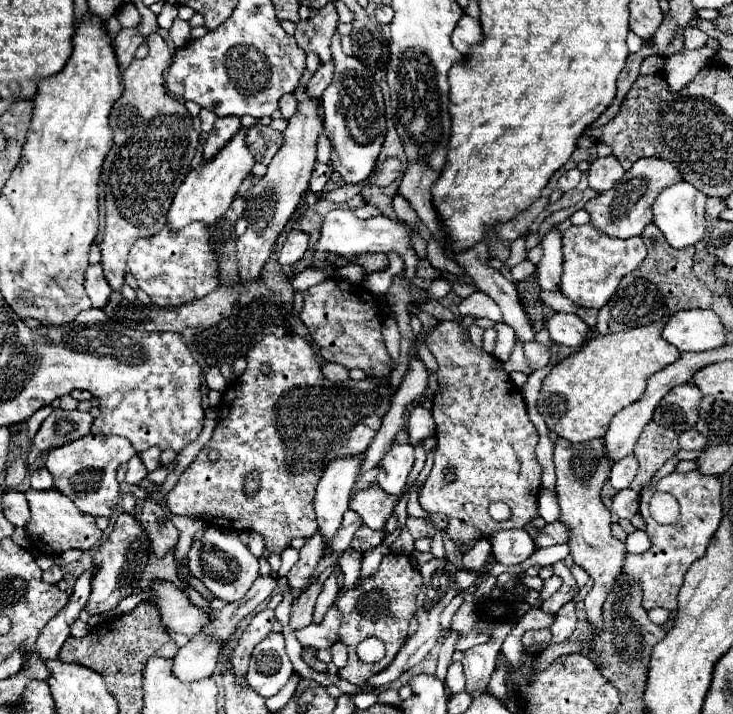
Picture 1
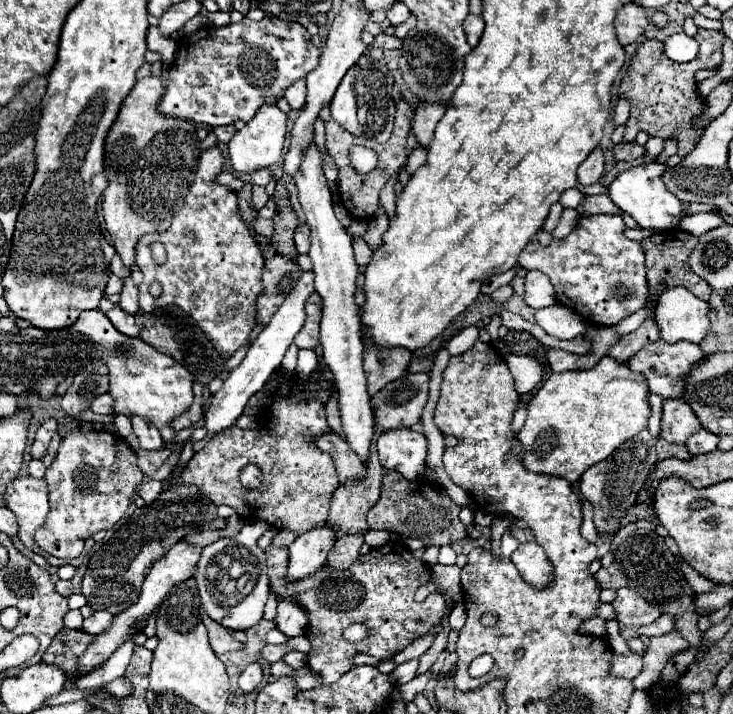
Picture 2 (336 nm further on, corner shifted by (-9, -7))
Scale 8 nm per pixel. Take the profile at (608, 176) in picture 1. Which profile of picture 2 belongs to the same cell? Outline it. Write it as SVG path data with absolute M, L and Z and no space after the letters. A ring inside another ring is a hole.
M596 146L590 156L580 164L578 168L578 182L580 184L596 184L600 182L604 174L604 154L602 154L602 148Z

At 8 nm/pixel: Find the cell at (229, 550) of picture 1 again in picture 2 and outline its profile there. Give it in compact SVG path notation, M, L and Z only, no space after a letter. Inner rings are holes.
M264 520L246 522L236 536L220 538L208 544L200 556L194 578L198 580L202 606L206 614L226 630L248 630L262 620L270 588L266 574L266 554L258 548L258 538L268 528L270 526L266 526Z

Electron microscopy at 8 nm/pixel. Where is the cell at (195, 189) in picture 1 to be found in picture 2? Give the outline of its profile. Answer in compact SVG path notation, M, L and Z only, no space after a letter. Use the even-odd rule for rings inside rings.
M262 104L256 116L246 122L244 128L236 130L234 138L228 144L230 150L230 162L236 172L240 174L252 174L254 170L268 168L282 160L284 140L286 140L286 114L276 104Z

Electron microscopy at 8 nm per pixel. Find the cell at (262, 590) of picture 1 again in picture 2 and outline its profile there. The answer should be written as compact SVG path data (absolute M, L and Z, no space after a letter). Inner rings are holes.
M324 522L318 528L298 536L290 546L290 564L288 564L288 580L300 580L322 568L328 552L336 544L336 530Z

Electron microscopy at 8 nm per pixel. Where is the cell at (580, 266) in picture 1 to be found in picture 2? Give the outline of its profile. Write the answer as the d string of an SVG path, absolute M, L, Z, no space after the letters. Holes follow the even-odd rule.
M582 216L566 238L554 238L548 246L540 246L536 240L526 244L518 258L518 266L546 274L556 290L556 300L574 308L588 322L614 326L622 318L644 308L648 300L642 244L628 240L624 228L620 216Z

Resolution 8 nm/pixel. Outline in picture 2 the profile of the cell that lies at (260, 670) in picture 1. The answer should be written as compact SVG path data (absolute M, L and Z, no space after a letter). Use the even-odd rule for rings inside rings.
M254 662L254 664L246 666L244 672L240 674L240 678L238 678L238 686L240 686L242 692L248 694L248 692L252 692L252 690L260 684L260 680L262 680L262 668Z

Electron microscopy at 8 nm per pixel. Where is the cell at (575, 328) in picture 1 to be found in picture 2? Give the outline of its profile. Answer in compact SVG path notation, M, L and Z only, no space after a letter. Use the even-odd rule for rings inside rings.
M558 302L536 310L534 316L546 334L560 340L572 340L586 332L586 320L574 308L566 308Z

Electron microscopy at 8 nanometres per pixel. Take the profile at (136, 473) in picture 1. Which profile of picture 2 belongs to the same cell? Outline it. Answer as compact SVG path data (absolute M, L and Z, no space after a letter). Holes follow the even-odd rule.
M144 480L142 484L140 484L140 488L138 488L138 494L140 494L140 498L146 502L146 504L150 504L152 500L156 500L156 496L162 492L162 482L158 482L158 480Z

